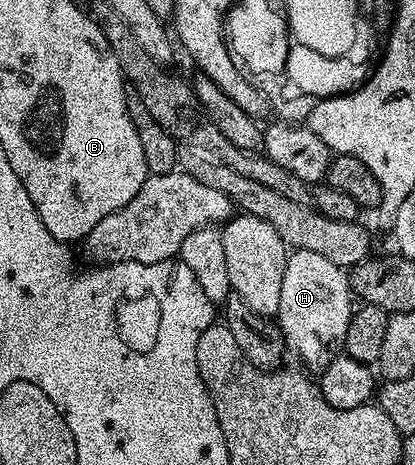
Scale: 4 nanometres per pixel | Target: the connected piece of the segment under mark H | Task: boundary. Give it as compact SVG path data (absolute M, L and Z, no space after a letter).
M294 249L289 252L282 277L281 300L276 322L283 333L285 348L291 354L293 352L305 364L302 365L307 370L312 369L314 373L323 370L341 352L353 310L350 279L343 268L310 250Z

